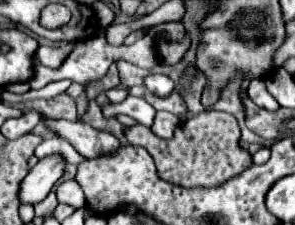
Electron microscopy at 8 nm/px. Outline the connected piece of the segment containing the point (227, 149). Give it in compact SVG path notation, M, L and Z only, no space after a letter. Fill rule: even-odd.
M207 110L193 118L189 118L183 128L175 130L173 140L157 138L149 128L137 124L127 128L127 142L133 146L145 148L155 160L157 172L163 180L173 182L177 186L193 188L193 186L217 186L251 164L251 156L239 146L239 126L231 114Z

